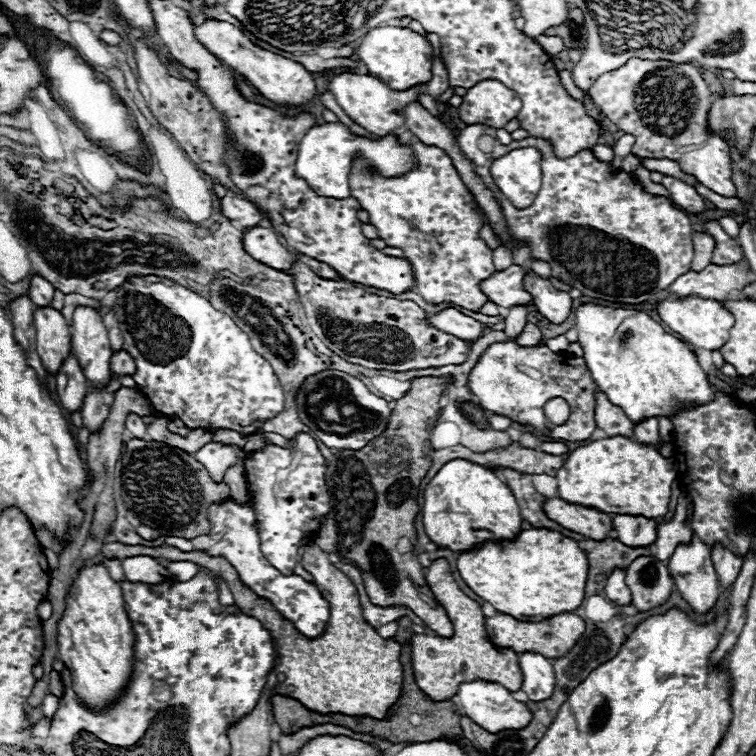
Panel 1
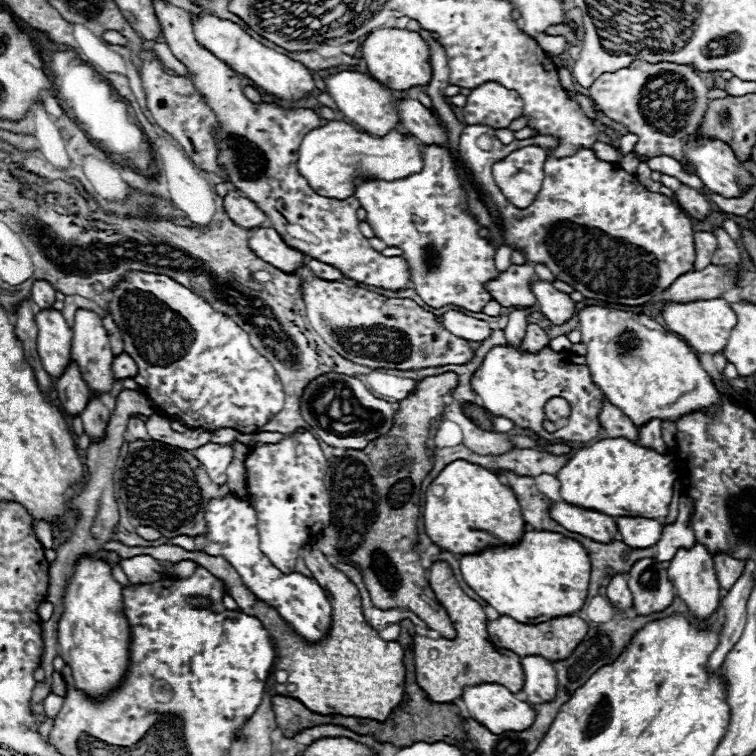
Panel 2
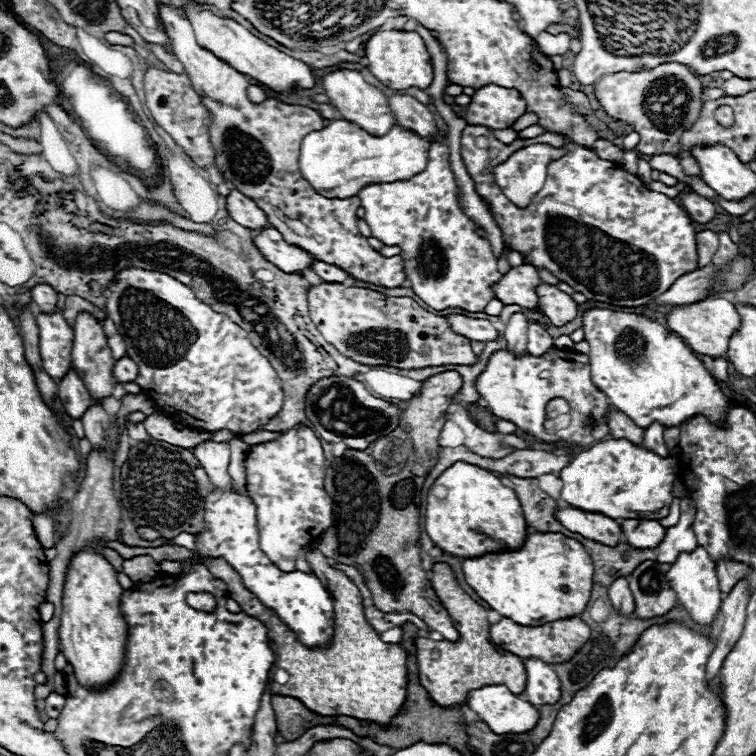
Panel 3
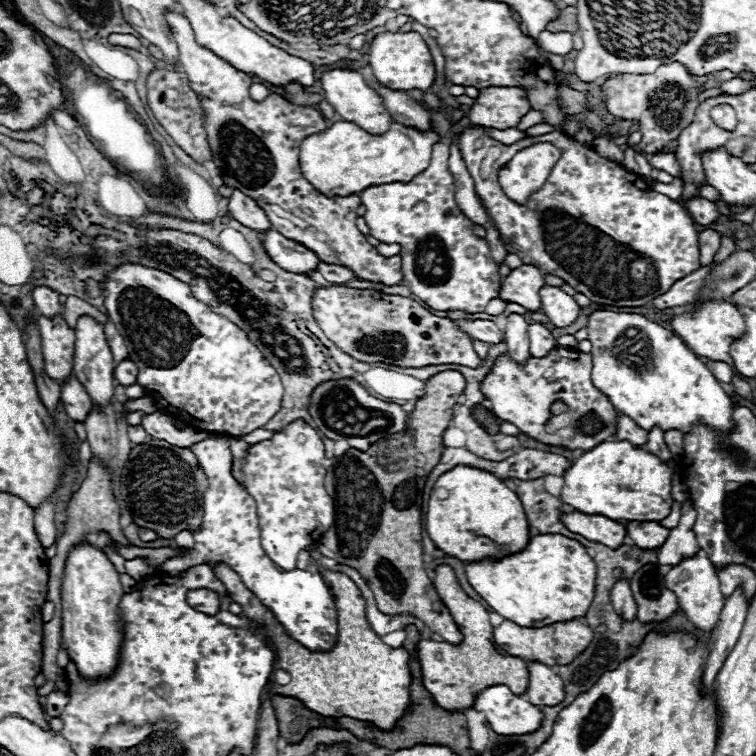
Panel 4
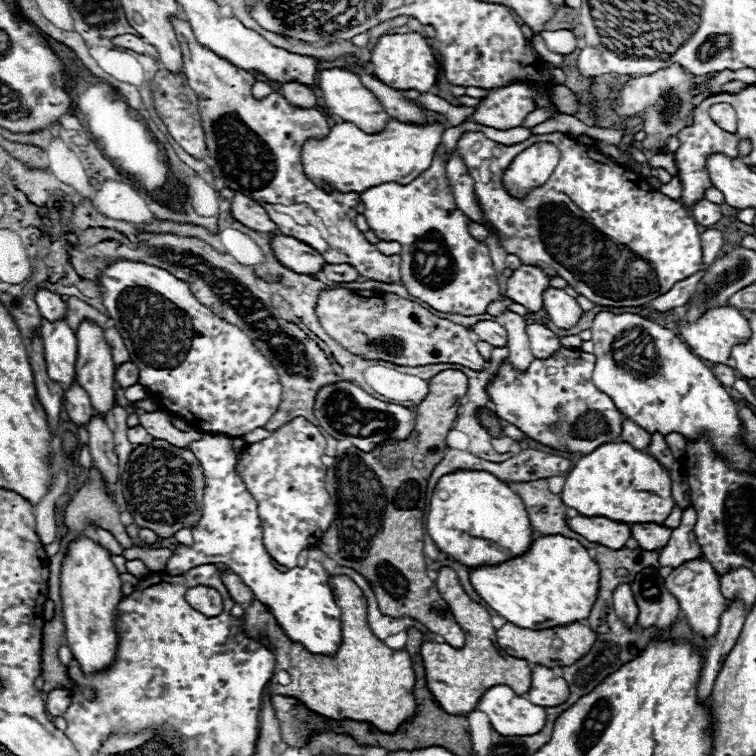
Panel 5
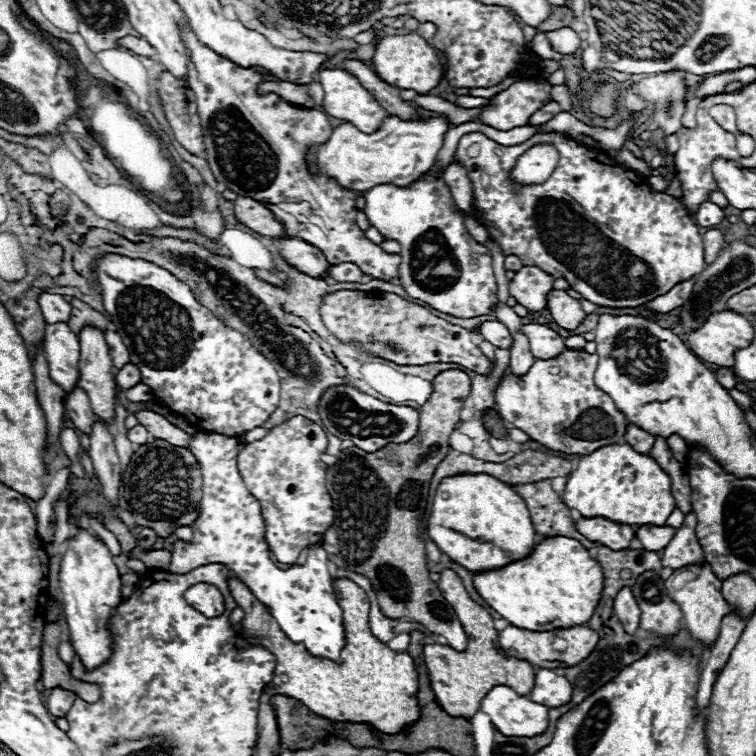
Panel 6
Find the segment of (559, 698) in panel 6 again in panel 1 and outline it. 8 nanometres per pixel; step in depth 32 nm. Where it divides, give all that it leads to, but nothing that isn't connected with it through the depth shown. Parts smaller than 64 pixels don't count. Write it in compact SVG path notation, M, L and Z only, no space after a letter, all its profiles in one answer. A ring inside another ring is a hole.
M536 652L518 654L518 664L522 670L522 690L528 694L528 698L534 702L550 698L556 684L552 664Z

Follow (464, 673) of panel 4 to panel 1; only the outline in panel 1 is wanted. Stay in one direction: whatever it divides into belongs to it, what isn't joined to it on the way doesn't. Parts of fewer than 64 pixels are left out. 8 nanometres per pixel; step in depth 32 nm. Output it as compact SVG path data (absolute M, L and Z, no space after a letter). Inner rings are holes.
M444 558L432 560L432 564L426 568L426 584L434 592L434 598L446 608L450 622L454 626L454 636L442 638L442 636L428 636L428 634L414 634L412 644L412 668L416 684L424 694L428 694L432 700L444 700L452 698L458 690L460 682L466 680L488 680L498 682L508 690L520 690L522 686L522 672L518 666L518 654L508 648L498 648L488 640L486 628L484 628L484 614L480 610L480 604L468 598L458 584L454 582L450 574L450 566Z

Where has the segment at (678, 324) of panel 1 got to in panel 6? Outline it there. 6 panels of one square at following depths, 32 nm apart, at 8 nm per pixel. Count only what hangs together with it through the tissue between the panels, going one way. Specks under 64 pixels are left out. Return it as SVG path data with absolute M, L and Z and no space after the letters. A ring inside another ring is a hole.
M712 312L696 330L684 330L688 346L692 352L712 364L718 366L734 366L734 350L744 348L754 338L752 324L732 312Z

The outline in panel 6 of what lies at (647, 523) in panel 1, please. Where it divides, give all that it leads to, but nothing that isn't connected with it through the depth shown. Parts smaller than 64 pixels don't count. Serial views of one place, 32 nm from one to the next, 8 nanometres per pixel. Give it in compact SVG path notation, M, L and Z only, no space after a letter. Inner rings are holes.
M636 526L636 540L642 542L646 550L664 550L664 546L672 540L674 528L670 526Z

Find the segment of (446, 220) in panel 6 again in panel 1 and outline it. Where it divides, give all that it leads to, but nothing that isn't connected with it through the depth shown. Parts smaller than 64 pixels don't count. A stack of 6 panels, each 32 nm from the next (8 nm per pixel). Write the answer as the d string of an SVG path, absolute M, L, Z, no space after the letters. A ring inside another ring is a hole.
M416 142L414 146L416 160L420 164L394 178L384 178L376 170L372 170L362 158L356 158L352 162L352 170L348 176L350 184L350 196L360 202L360 206L368 212L370 224L378 228L380 238L390 244L404 250L404 258L412 262L414 276L416 276L416 292L428 300L428 302L452 302L456 306L478 310L488 298L480 290L480 280L486 280L496 272L492 264L492 250L484 244L484 240L478 236L480 228L484 226L482 214L478 212L472 194L462 184L458 172L452 166L452 160L436 146L426 146L422 142Z

